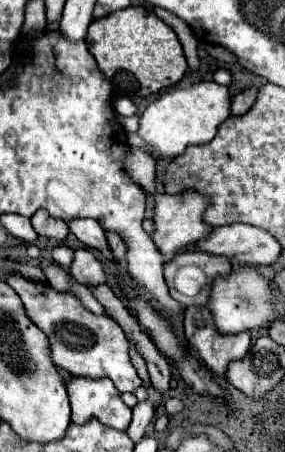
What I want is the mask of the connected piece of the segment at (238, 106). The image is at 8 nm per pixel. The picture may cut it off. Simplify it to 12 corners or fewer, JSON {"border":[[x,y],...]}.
{"border":[[256,88],[244,90],[232,98],[230,114],[242,116],[256,98]]}

